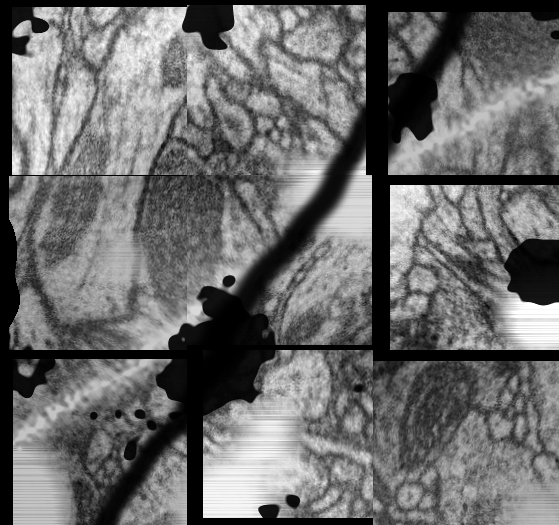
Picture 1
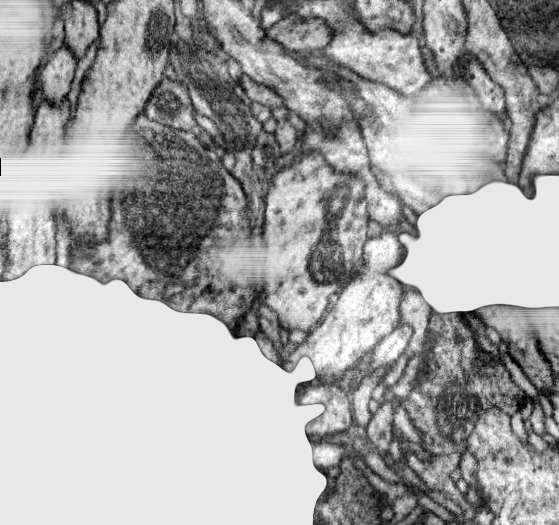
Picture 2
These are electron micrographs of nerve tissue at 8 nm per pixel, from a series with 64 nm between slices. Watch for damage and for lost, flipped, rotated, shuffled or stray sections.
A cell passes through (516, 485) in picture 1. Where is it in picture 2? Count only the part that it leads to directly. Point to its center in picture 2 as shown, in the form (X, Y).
(529, 491)

